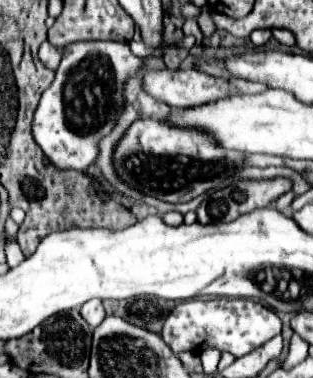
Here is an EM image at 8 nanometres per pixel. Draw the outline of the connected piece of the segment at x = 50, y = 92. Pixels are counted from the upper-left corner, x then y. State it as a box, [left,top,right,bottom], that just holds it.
[33,42,141,170]

